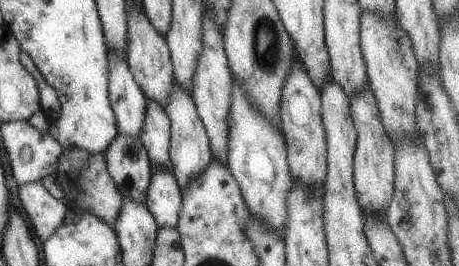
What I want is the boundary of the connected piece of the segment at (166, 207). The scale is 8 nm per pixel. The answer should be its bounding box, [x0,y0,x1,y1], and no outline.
[146,165,182,227]

